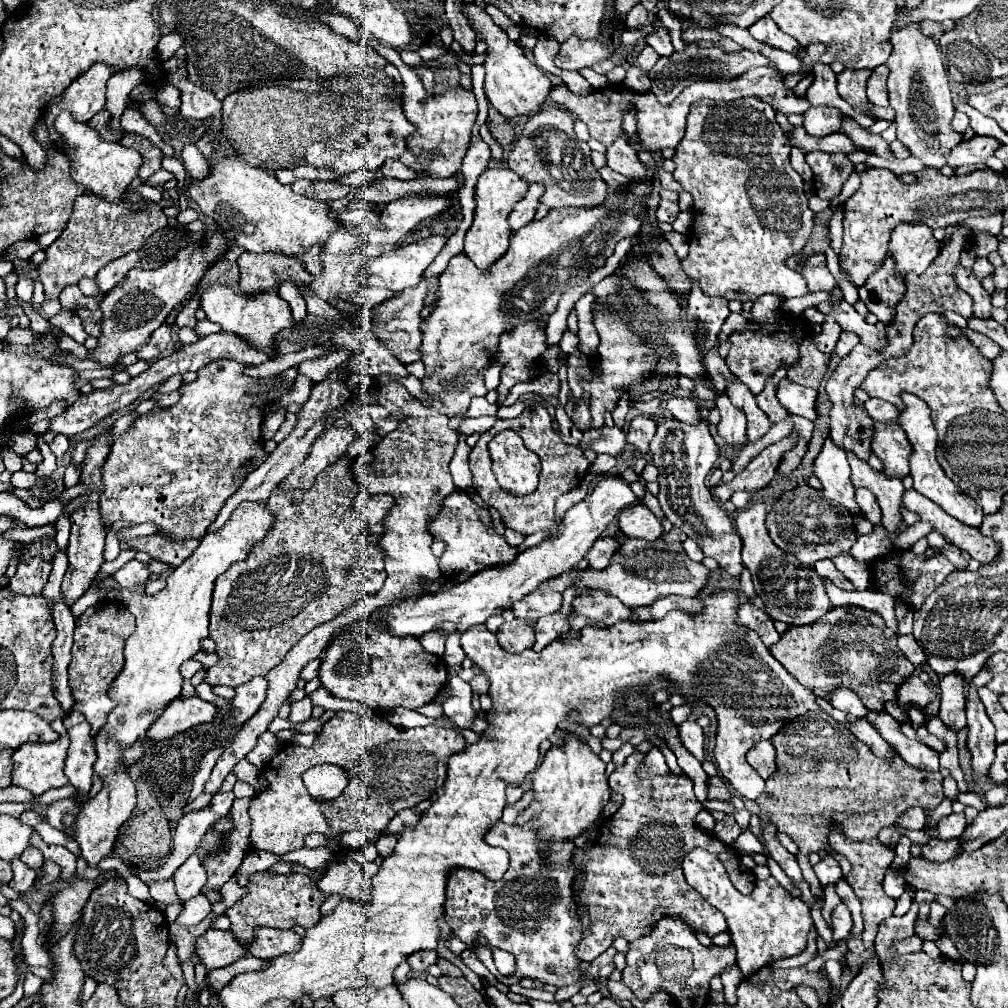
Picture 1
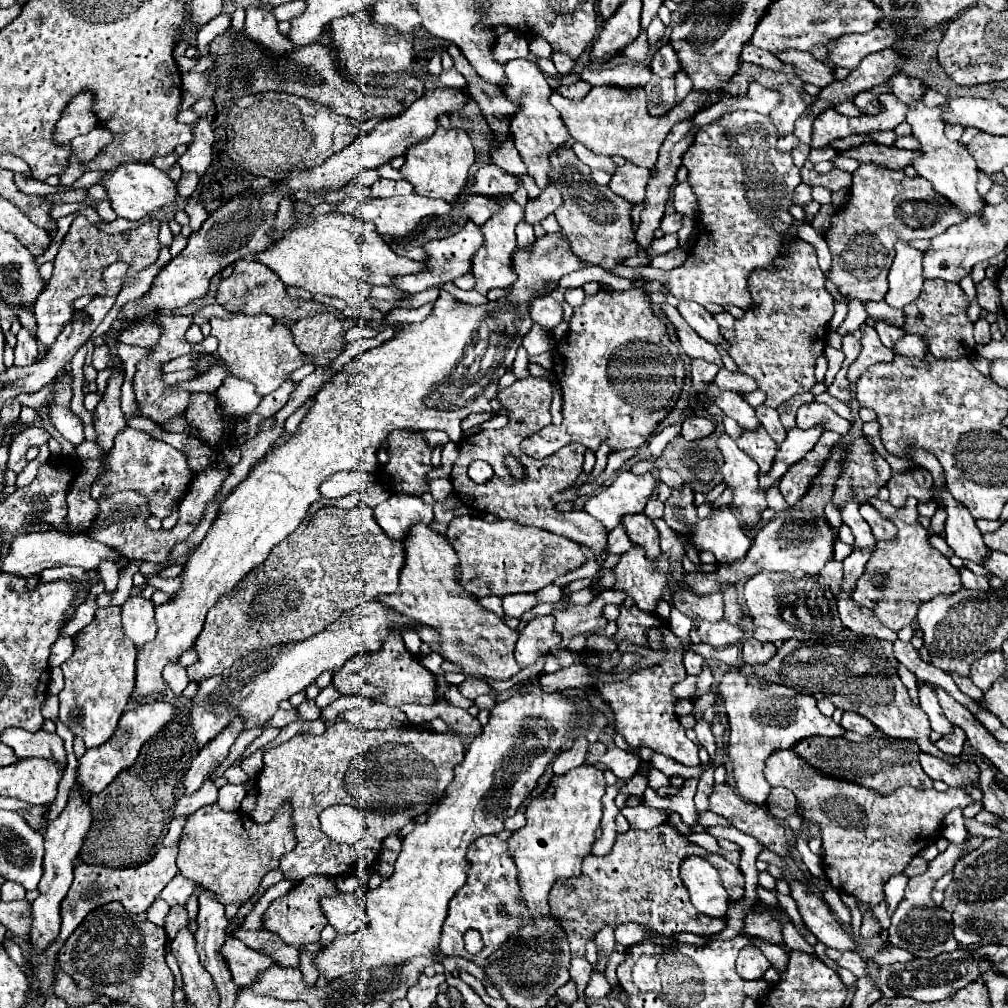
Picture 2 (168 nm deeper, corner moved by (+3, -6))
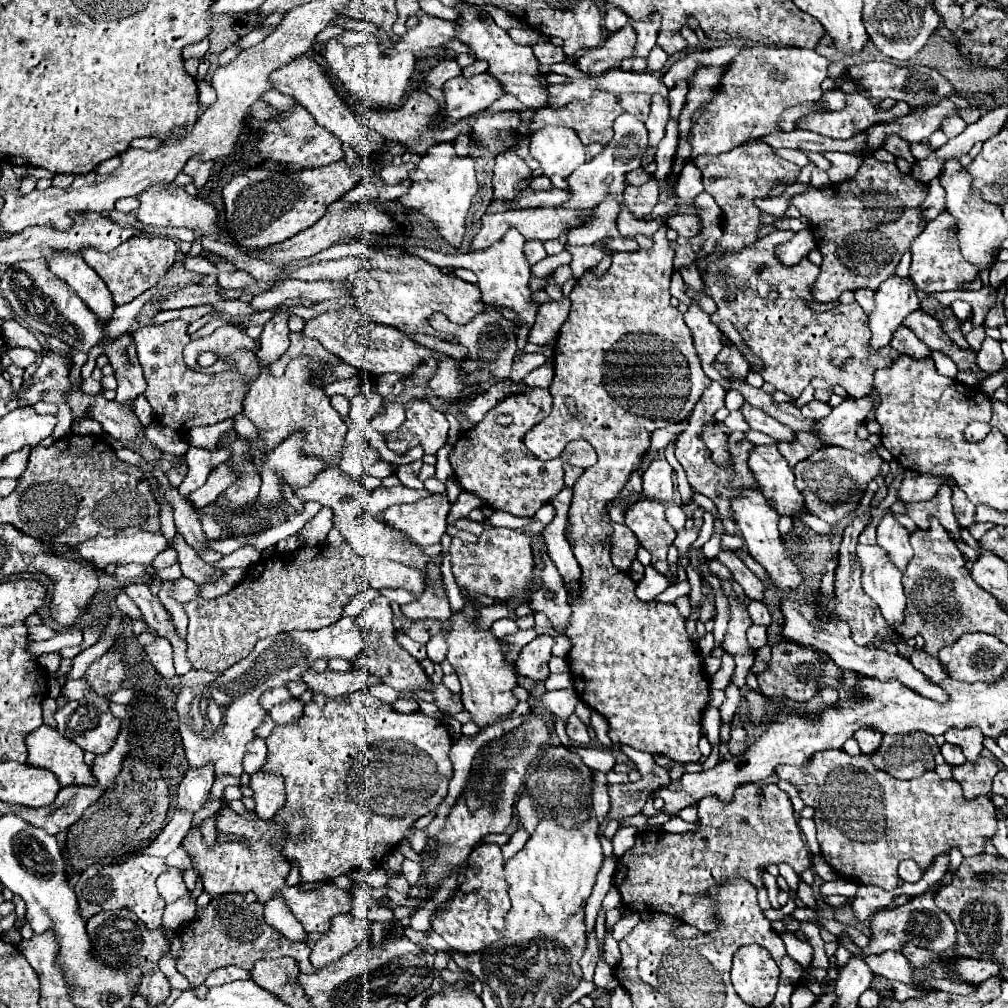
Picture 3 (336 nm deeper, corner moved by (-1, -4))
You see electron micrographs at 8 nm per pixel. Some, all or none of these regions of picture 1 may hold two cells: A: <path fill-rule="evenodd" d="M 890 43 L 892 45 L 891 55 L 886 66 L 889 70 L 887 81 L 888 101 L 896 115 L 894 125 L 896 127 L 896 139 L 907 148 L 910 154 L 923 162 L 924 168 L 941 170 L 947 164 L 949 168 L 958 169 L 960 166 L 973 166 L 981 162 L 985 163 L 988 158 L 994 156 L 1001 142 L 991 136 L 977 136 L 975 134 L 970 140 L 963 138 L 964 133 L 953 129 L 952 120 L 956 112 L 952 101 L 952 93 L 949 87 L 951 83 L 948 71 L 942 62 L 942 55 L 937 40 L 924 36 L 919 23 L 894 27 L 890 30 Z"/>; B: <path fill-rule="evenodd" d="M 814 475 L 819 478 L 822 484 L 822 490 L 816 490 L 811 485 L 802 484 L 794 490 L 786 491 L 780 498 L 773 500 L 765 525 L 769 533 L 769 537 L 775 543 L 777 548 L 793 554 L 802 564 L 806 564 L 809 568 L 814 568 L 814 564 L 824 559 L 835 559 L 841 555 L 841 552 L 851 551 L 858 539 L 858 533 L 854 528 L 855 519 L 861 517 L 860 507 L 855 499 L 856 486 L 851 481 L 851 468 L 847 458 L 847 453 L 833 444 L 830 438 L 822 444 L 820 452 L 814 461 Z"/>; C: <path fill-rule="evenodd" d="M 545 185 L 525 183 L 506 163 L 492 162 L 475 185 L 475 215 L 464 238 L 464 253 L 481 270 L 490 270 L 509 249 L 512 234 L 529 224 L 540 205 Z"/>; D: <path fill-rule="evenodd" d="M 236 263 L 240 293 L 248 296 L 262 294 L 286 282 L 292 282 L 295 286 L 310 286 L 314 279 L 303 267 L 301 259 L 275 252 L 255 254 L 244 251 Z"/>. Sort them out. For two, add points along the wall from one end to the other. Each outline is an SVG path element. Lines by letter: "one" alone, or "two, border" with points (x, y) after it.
A: two, border (965, 140), (961, 141), (949, 153), (947, 163)
B: two, border (822, 491), (827, 499), (841, 505), (855, 518)
C: two, border (530, 184), (524, 196), (513, 206), (508, 215), (508, 224), (513, 232)
D: one

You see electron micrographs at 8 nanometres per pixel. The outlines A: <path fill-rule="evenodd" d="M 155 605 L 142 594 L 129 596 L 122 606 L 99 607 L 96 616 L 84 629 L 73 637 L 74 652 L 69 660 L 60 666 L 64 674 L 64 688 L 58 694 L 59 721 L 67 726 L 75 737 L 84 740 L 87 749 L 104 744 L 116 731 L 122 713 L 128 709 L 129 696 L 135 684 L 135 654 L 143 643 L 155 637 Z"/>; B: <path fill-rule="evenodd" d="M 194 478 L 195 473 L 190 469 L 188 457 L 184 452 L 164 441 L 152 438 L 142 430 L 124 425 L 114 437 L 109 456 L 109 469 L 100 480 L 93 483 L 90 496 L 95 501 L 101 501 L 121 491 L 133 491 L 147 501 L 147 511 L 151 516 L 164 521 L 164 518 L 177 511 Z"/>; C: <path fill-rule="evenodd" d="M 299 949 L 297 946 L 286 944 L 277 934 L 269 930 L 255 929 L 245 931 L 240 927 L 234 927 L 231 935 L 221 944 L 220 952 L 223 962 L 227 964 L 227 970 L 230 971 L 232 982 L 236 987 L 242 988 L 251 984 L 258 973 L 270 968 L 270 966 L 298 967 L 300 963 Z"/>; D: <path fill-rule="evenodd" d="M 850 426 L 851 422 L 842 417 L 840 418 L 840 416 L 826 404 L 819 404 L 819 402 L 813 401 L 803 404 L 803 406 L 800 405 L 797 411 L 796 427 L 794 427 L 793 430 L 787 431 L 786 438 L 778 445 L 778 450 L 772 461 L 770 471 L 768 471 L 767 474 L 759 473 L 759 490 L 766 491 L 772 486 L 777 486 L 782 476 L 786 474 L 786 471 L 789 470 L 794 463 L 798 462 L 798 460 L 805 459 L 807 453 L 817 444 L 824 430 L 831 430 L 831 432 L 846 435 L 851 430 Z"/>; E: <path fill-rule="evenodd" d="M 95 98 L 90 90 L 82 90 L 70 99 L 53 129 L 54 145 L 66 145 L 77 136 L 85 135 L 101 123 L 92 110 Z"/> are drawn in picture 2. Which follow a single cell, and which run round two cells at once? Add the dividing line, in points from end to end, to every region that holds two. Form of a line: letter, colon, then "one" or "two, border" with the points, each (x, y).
A: two, border (121, 607), (121, 628), (138, 647)
B: one
C: two, border (231, 935), (240, 939), (252, 949), (266, 954), (275, 964)
D: two, border (796, 427), (805, 429), (813, 425), (820, 425), (824, 429)
E: one

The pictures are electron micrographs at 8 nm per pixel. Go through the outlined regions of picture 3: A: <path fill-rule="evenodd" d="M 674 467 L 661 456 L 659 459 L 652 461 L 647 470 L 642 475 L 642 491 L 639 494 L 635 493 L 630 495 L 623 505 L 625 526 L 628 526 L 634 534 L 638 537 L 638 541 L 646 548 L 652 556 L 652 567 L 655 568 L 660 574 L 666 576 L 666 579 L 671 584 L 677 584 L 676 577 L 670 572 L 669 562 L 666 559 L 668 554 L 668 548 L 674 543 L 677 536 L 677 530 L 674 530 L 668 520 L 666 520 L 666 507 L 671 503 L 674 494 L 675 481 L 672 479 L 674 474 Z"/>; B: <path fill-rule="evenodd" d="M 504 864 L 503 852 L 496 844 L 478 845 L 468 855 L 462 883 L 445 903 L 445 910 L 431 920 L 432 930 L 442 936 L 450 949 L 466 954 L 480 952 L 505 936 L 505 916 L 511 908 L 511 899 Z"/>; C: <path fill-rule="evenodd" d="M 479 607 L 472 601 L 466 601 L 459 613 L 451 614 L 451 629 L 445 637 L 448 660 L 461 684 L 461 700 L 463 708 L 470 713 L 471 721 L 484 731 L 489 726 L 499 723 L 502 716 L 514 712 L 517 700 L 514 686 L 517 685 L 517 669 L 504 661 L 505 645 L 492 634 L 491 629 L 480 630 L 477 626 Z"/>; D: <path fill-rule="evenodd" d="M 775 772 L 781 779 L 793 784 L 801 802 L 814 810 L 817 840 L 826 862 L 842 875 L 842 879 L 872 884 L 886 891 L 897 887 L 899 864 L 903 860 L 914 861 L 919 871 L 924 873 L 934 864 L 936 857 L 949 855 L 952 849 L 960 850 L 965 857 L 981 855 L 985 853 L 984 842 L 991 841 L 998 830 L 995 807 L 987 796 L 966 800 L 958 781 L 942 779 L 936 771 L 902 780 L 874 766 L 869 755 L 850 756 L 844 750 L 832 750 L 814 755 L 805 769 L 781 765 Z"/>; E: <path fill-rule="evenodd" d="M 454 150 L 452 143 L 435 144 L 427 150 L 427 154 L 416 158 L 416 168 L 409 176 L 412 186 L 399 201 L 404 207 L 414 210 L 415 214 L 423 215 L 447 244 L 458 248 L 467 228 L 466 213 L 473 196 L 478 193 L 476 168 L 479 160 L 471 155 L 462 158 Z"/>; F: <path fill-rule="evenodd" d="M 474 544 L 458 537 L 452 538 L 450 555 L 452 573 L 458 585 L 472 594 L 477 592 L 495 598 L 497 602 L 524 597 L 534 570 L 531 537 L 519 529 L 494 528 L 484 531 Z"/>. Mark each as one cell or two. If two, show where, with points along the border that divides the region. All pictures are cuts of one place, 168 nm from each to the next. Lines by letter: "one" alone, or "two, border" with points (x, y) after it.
A: two, border (667, 504), (644, 497), (637, 499), (624, 508)
B: one
C: one
D: one
E: one
F: one

